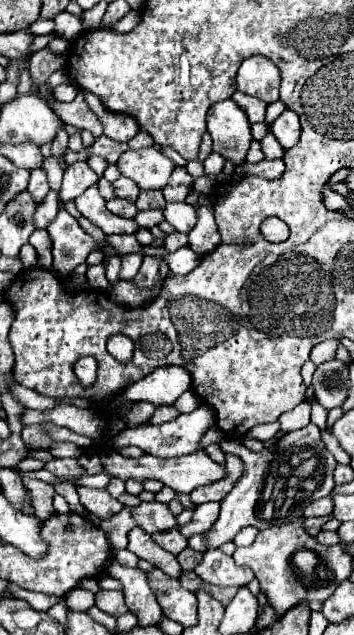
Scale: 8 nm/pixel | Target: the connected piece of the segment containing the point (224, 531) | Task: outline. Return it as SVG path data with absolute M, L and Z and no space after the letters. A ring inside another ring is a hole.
M308 424L306 428L296 432L288 432L278 440L276 446L262 452L252 452L244 444L238 444L234 440L222 440L220 446L224 452L242 458L244 472L222 500L216 524L204 534L208 540L208 548L218 548L224 542L234 540L234 536L246 526L266 530L298 520L310 502L332 494L332 472L336 468L336 460L330 452L326 452L326 446L322 444L322 434L314 424Z

